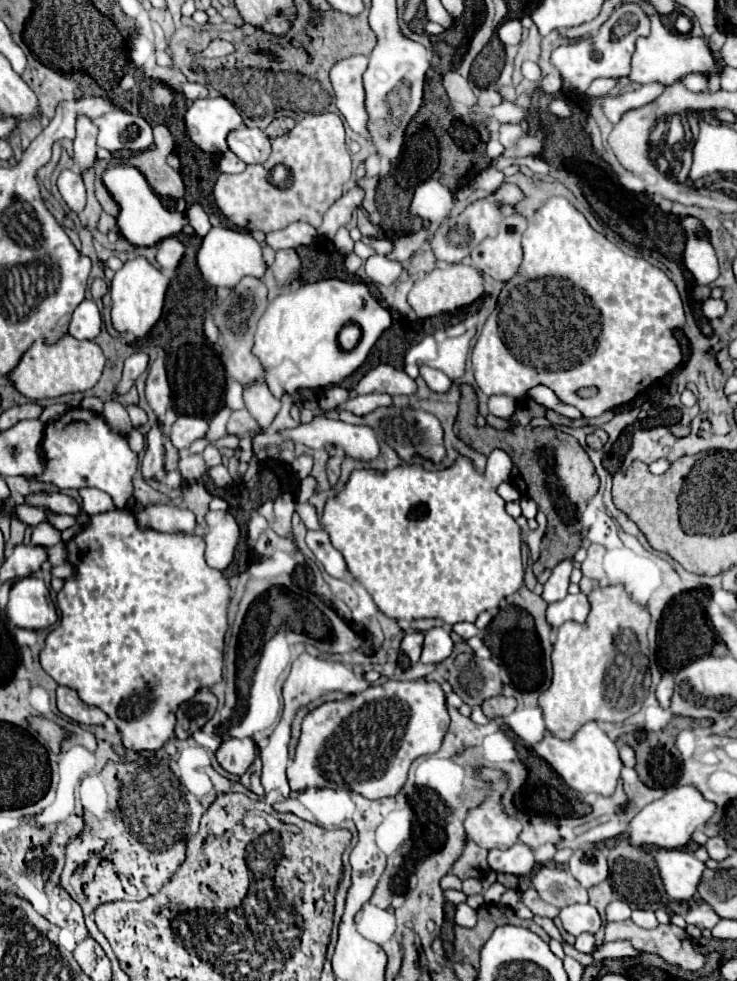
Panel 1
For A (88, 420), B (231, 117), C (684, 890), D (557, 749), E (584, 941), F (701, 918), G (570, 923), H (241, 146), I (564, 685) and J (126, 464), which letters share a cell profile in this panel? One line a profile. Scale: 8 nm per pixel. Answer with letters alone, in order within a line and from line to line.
A J
B
C
D
E
F
G
H
I

